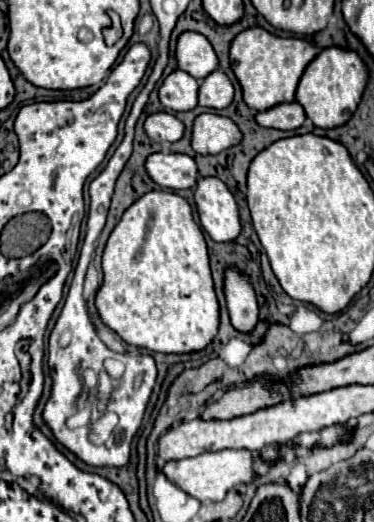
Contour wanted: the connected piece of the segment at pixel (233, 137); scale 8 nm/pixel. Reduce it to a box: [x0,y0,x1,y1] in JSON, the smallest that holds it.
[191,114,241,154]

